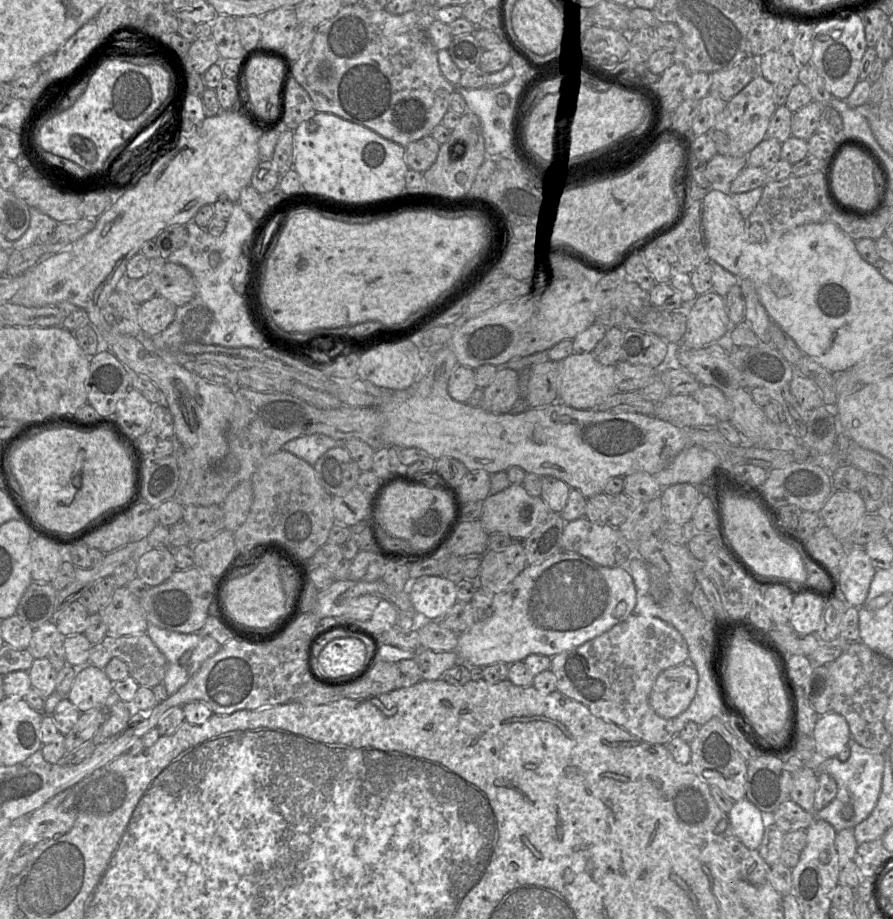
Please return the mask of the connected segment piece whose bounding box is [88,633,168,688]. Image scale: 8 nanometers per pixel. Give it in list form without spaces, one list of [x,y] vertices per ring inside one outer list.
[[[146,633],[121,637],[108,634],[101,642],[92,645],[88,664],[103,669],[113,658],[125,662],[129,676],[140,686],[149,688],[163,682],[168,668],[166,657]]]

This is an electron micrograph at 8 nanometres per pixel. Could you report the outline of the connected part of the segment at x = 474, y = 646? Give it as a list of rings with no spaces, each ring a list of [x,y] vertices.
[[[561,551],[560,553],[548,558],[541,564],[528,565],[519,575],[516,576],[516,578],[505,590],[501,591],[500,593],[496,593],[494,595],[492,615],[484,621],[477,621],[468,630],[459,634],[458,644],[455,651],[459,656],[459,661],[464,662],[471,667],[484,667],[498,663],[512,664],[518,661],[523,661],[530,654],[539,654],[551,658],[556,654],[576,648],[577,646],[605,633],[615,625],[625,621],[633,614],[635,605],[635,584],[631,574],[625,567],[605,567],[598,565],[597,563],[577,553]]]

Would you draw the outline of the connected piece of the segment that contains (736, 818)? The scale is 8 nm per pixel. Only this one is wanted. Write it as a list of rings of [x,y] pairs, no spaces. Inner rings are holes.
[[[746,798],[735,802],[728,813],[733,833],[751,850],[758,850],[761,845],[767,816]]]

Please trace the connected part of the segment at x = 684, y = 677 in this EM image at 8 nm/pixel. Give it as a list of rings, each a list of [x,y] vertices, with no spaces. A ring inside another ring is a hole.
[[[689,662],[665,669],[655,680],[649,704],[659,716],[673,719],[691,704],[698,681],[698,673]]]

